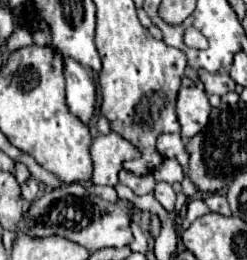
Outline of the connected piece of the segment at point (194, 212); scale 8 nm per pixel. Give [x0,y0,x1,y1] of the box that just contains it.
[184,199,208,229]

